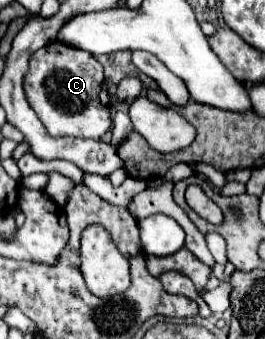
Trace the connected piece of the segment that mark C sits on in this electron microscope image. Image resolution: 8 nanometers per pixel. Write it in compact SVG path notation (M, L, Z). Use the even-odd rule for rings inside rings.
M53 41L31 55L29 71L23 79L27 101L51 137L69 135L79 139L101 139L111 129L109 109L99 101L101 85L101 63L91 53L63 45L59 41Z

